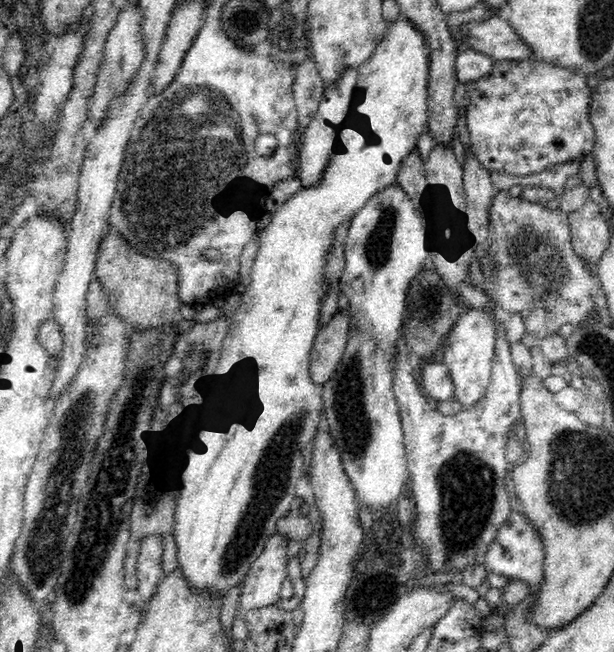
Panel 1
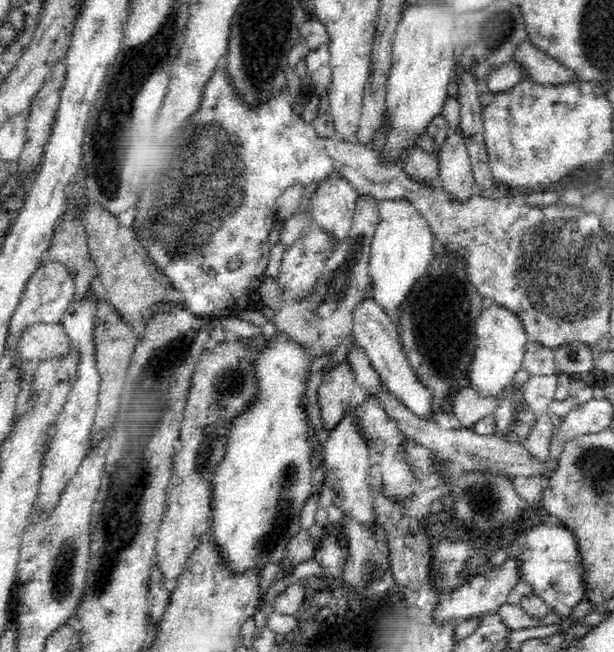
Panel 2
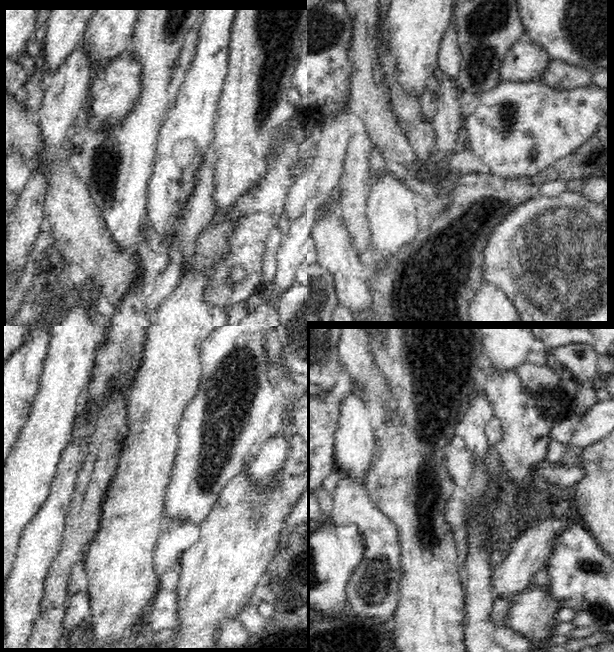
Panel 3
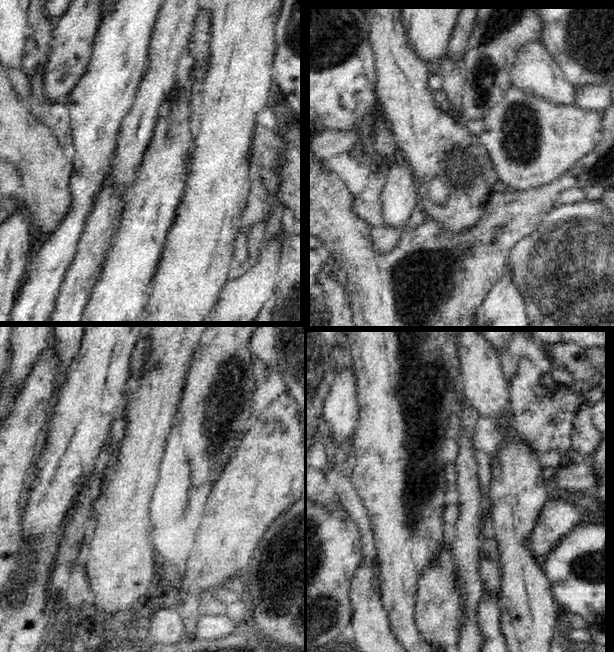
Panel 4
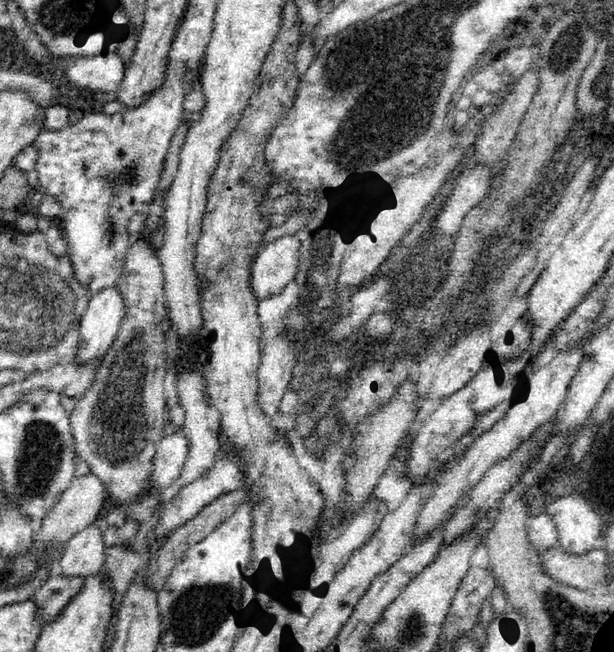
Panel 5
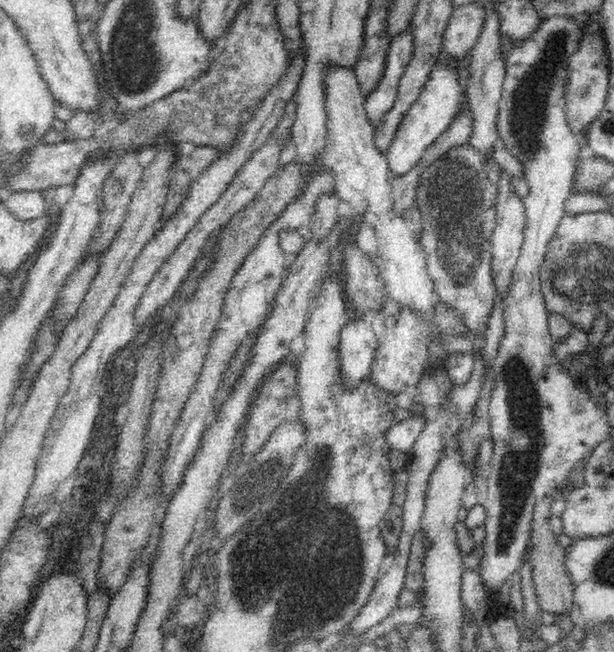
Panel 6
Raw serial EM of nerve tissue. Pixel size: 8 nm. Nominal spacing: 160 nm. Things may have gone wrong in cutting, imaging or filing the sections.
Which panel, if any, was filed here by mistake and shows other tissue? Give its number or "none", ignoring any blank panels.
none

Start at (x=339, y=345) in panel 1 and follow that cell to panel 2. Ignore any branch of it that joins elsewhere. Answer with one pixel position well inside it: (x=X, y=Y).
(x=334, y=393)

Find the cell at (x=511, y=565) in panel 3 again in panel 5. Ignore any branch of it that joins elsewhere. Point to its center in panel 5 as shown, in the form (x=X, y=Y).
(x=103, y=73)

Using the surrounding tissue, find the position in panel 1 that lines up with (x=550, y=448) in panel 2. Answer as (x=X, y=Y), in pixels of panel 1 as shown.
(x=531, y=436)

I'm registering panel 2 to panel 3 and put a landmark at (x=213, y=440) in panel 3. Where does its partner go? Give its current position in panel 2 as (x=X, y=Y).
(x=209, y=444)

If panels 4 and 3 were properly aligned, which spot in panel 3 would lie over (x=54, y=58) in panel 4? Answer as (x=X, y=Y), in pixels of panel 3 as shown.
(x=66, y=73)

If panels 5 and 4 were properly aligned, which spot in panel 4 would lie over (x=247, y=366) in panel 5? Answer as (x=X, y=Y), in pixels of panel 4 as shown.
(x=354, y=278)

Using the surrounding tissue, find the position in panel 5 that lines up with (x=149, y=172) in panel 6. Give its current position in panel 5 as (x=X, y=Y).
(x=412, y=518)

